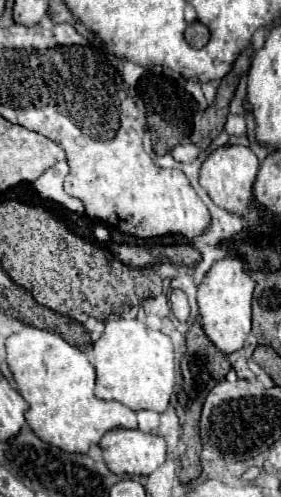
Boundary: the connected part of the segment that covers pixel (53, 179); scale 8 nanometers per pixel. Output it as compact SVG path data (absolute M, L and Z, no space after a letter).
M60 161L56 163L54 167L50 167L36 183L34 183L34 189L40 193L40 197L44 199L52 199L60 205L74 211L74 213L84 213L84 207L82 207L82 201L76 199L76 197L70 197L66 195L63 189L64 177L68 175L70 167L66 161Z

